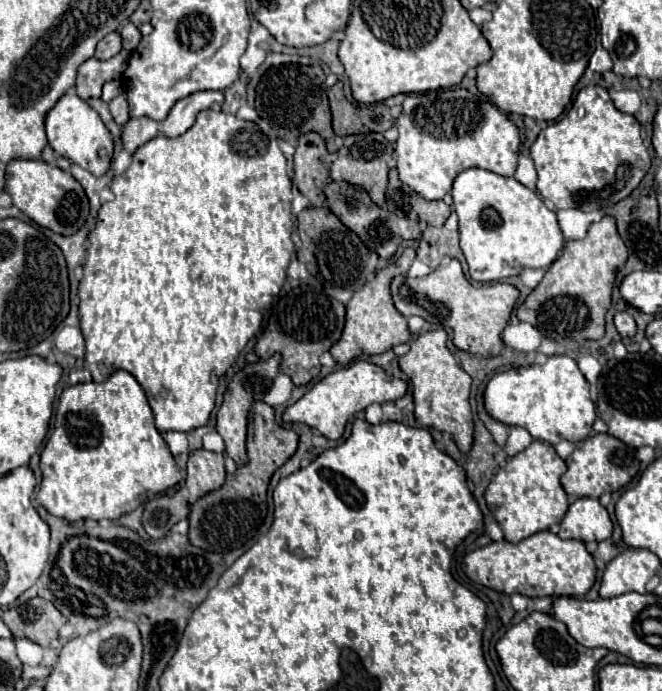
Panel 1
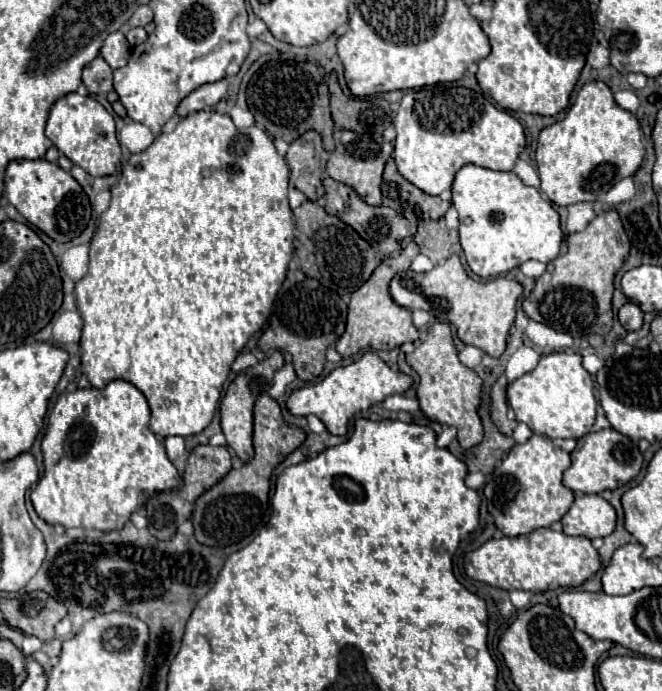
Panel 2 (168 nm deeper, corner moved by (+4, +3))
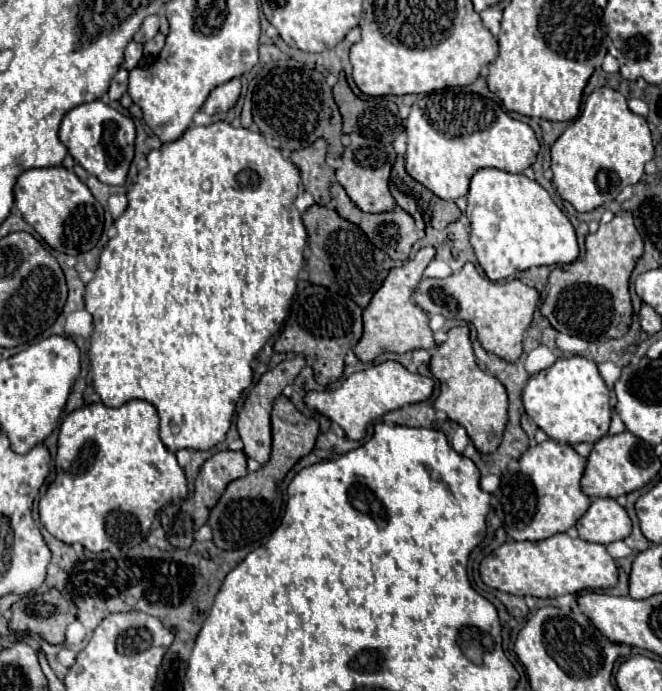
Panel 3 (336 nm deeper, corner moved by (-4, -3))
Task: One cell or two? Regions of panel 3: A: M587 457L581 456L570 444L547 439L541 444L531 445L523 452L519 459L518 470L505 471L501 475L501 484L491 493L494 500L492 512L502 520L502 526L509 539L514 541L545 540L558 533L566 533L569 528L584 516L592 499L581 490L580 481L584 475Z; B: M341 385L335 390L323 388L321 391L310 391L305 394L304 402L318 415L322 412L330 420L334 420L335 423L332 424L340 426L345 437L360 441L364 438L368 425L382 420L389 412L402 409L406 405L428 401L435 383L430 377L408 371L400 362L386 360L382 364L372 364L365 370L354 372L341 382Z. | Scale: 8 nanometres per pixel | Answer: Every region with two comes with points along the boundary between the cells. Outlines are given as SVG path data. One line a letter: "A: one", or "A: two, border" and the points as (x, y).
A: one
B: one

